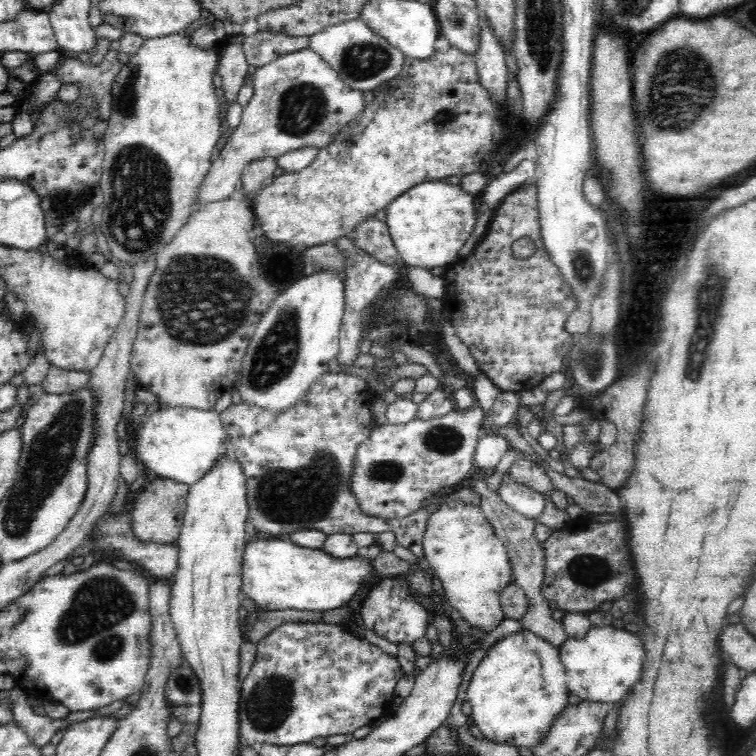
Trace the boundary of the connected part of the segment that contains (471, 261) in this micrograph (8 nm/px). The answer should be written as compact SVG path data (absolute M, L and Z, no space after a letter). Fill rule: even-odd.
M526 183L505 196L491 221L484 240L463 260L447 267L444 273L446 312L456 336L468 346L482 374L501 391L520 393L522 390L538 387L556 372L565 371L563 360L572 348L574 337L564 331L564 322L576 310L576 296L542 244L535 183ZM522 237L532 239L536 252L530 257L519 259L512 254L511 246Z

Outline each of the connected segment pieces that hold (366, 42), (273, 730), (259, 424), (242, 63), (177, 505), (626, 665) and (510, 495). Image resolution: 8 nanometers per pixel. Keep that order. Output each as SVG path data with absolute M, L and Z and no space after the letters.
M360 19L347 20L323 28L309 36L309 50L313 50L328 66L337 72L340 80L356 91L372 91L383 82L394 78L404 66L404 53L370 30Z
M290 622L274 628L257 644L257 655L248 676L240 683L238 704L239 734L244 742L252 744L275 744L290 747L308 744L312 738L328 738L334 734L350 734L362 726L389 714L398 680L405 674L398 660L383 652L366 639L356 638L346 626L312 622Z
M328 373L314 381L297 403L284 411L270 411L242 401L239 404L232 403L219 412L229 447L234 448L246 477L248 521L254 525L256 532L272 536L283 534L282 539L288 539L289 535L299 530L319 530L325 535L344 533L351 536L359 532L376 534L390 531L395 534L397 544L410 550L414 560L422 563L422 540L427 530L428 518L441 502L422 507L402 519L380 519L366 516L359 510L359 505L351 494L351 487L348 486L357 446L368 438L369 432L377 425L370 418L370 412L364 418L364 408L368 408L368 402L362 402L362 392L368 392L368 384L364 378Z
M238 33L222 42L224 47L220 51L220 64L217 66L217 73L222 78L219 95L221 100L227 101L228 105L237 101L238 92L247 75L249 64L246 60L246 53L242 49L244 38L246 35Z
M156 476L134 502L134 510L130 514L134 535L138 539L156 543L172 544L176 541L183 525L188 493L188 484Z
M592 626L584 637L568 637L559 648L559 657L565 668L567 689L580 696L582 701L616 703L620 696L628 694L636 676L640 676L640 660L644 660L644 648L634 634L616 630L612 626Z
M508 472L503 474L498 496L516 512L530 519L537 518L544 512L545 500L543 494L516 482Z

